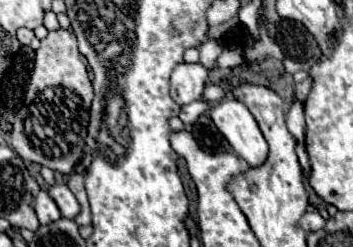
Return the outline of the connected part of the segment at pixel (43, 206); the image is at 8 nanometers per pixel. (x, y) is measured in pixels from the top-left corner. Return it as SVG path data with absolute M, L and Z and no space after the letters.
M41 191L41 193L37 195L37 199L35 199L35 213L37 213L41 225L53 223L53 221L57 221L57 219L61 217L55 201L53 201L45 191Z

